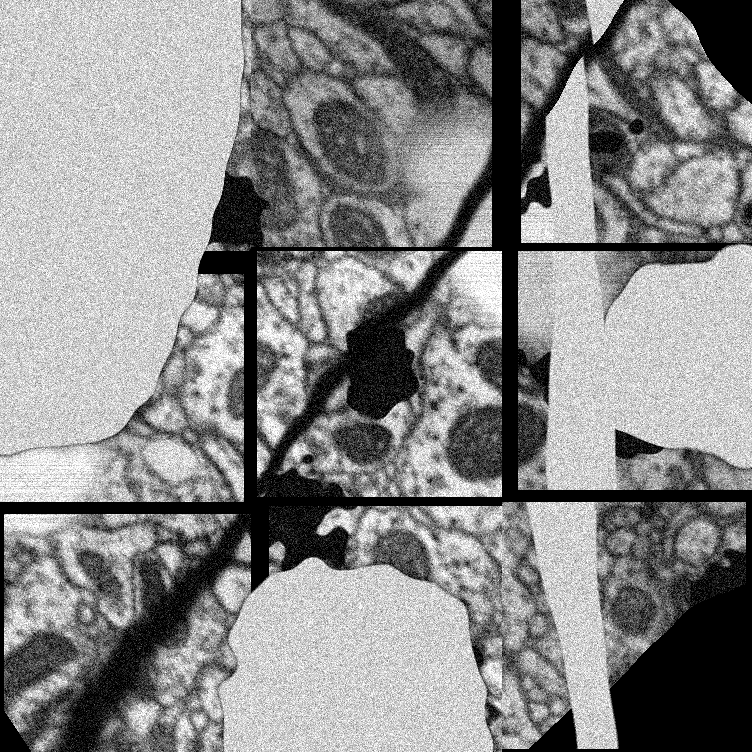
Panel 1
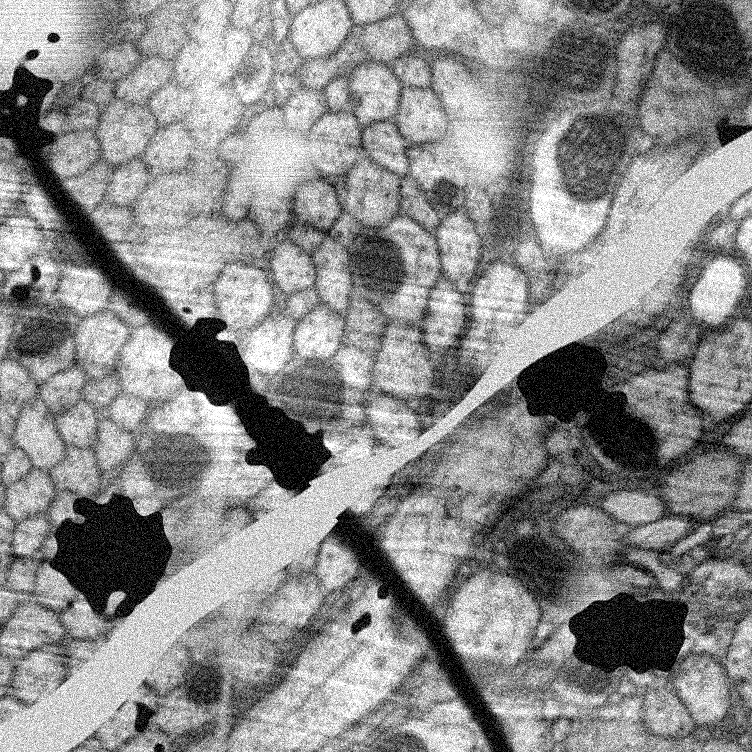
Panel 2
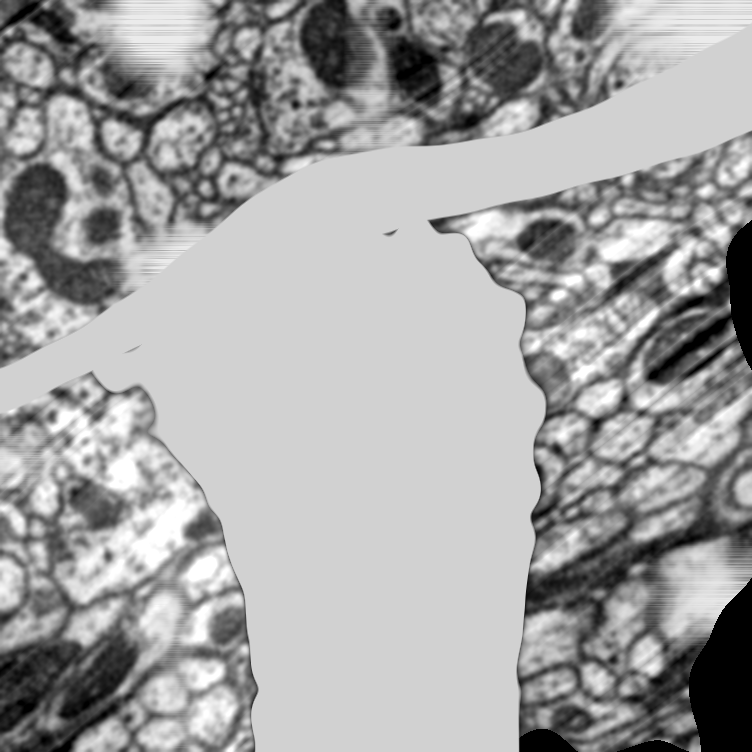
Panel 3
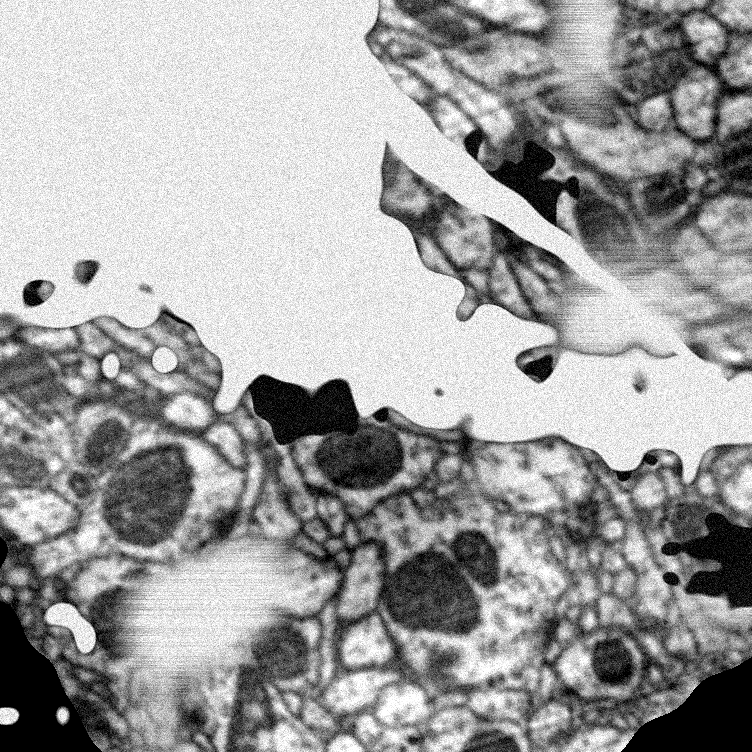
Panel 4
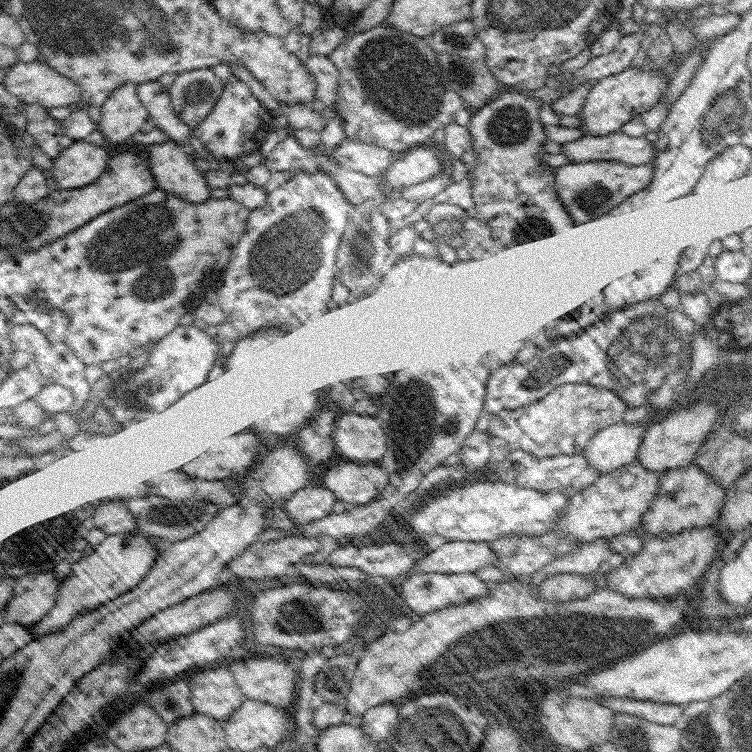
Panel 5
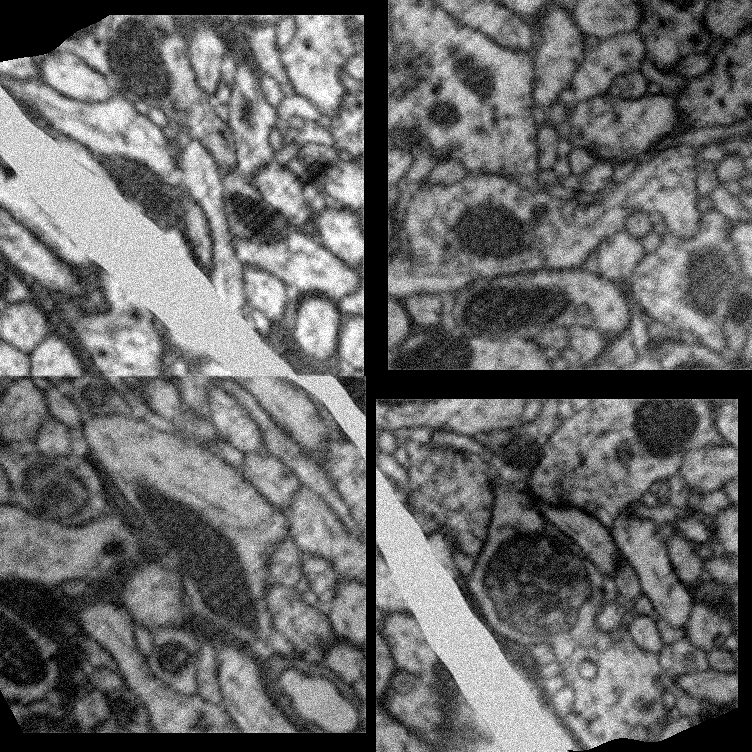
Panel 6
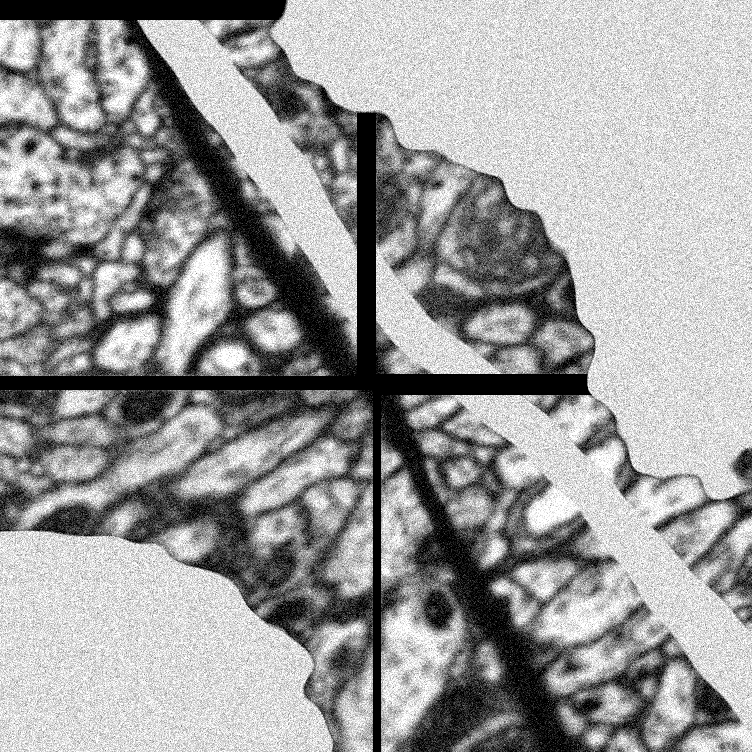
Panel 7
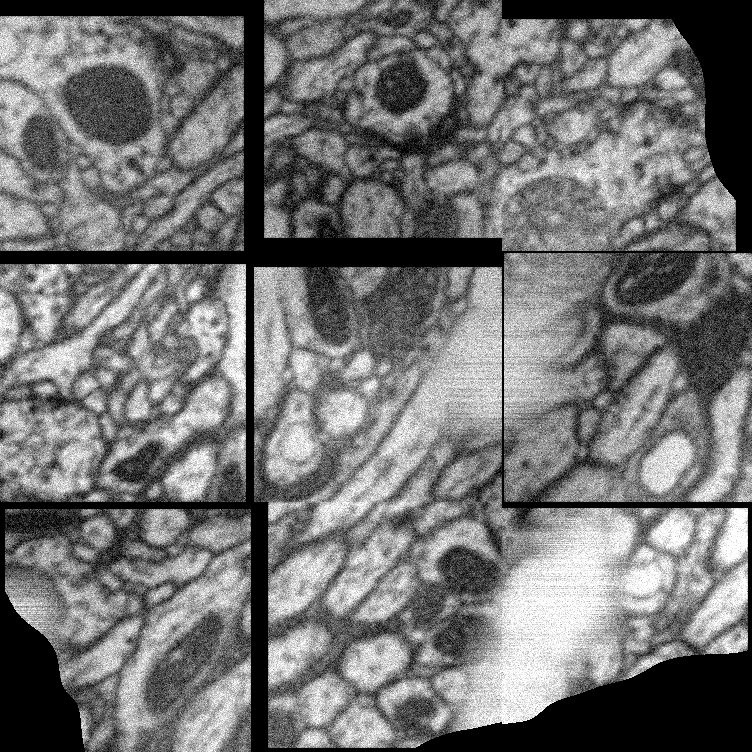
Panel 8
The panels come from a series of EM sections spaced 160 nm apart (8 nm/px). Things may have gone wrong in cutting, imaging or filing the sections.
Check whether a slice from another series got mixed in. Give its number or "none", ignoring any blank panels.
2

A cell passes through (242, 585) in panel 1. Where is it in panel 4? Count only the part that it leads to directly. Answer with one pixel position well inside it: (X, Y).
(366, 642)

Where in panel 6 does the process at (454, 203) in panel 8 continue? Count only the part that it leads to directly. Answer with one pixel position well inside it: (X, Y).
(451, 491)

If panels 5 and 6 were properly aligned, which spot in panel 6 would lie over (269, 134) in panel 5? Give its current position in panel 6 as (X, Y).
(611, 169)

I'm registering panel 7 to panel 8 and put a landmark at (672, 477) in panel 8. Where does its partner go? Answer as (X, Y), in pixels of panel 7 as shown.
(531, 543)

